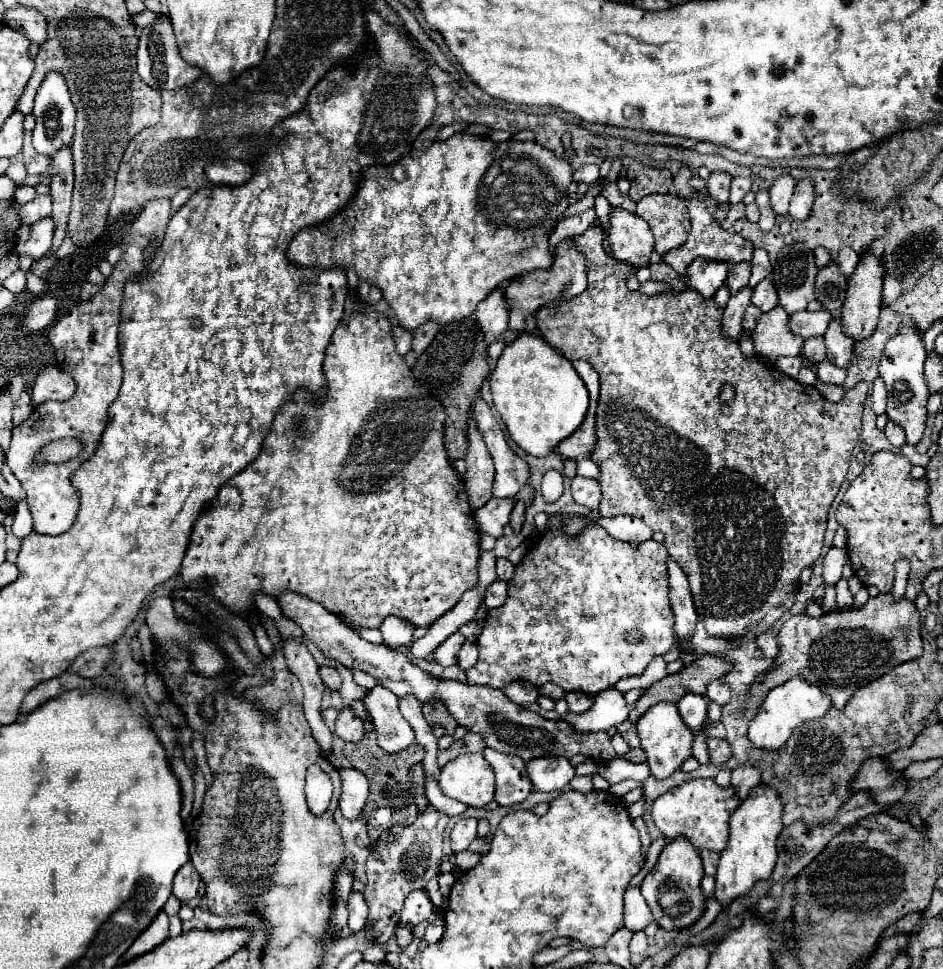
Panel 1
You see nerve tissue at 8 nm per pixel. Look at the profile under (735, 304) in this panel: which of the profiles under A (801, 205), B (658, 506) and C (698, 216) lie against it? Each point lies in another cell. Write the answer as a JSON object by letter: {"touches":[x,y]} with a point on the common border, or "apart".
{"A":"apart","B":{"touches":[722,329]},"C":"apart"}

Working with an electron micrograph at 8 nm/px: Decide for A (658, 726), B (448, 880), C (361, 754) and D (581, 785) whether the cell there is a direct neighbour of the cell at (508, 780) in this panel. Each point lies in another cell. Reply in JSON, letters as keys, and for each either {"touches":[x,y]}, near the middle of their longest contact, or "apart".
{"A":"apart","B":"apart","C":"apart","D":"apart"}

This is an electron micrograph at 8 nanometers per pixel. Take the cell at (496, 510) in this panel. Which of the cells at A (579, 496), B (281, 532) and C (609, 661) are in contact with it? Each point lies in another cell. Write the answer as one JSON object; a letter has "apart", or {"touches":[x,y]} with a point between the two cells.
{"A":"apart","B":{"touches":[476,522]},"C":"apart"}

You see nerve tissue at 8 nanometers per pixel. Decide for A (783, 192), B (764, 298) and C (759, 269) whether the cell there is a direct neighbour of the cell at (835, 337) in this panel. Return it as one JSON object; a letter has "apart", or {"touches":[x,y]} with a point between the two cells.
{"A":"apart","B":"apart","C":"apart"}

